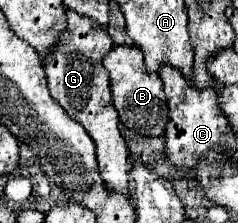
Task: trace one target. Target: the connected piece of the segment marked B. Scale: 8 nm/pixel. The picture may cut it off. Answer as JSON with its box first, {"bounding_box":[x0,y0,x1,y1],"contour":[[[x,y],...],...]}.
{"bounding_box":[103,46,169,136],"contour":[[[115,46],[103,58],[103,66],[109,72],[111,80],[113,106],[117,108],[119,120],[125,124],[125,128],[141,136],[163,136],[169,120],[167,98],[163,94],[161,78],[157,74],[149,74],[143,68],[143,52],[135,46]]]}

